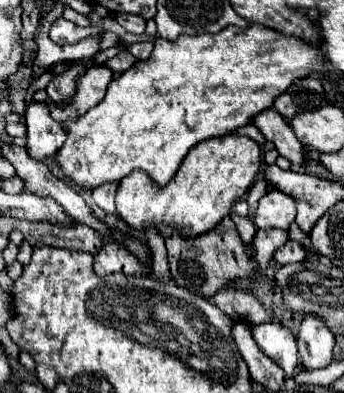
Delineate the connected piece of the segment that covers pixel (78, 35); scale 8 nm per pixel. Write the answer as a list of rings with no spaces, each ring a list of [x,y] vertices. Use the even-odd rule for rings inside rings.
[[[58,18],[50,26],[50,38],[54,44],[76,44],[92,34],[100,34],[102,31],[95,31],[93,27],[82,28],[74,22],[68,22],[66,18]]]

